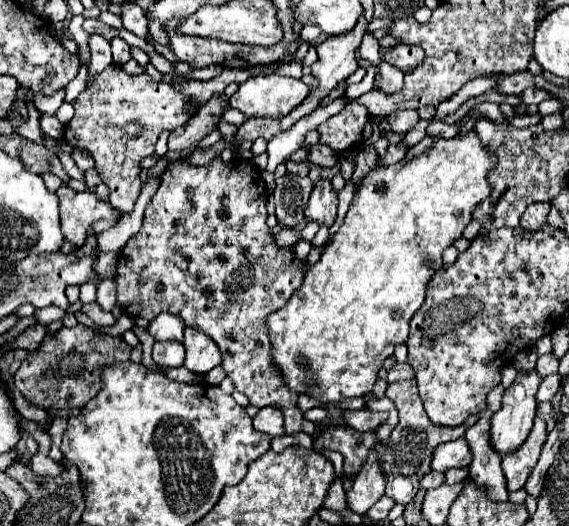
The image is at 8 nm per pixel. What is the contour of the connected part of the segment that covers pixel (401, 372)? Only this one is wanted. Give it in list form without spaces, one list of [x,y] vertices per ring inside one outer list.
[[[396,364],[387,375],[387,382],[393,383],[399,380],[406,380],[415,377],[414,368],[410,364]]]

